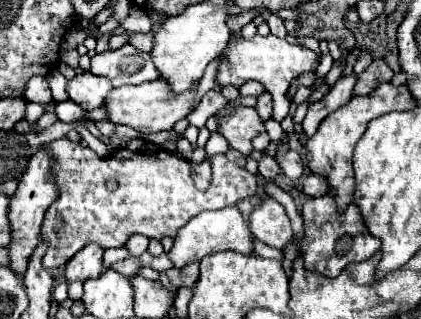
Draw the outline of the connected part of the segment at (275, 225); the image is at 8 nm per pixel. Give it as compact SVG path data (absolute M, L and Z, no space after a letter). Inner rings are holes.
M267 198L259 208L255 208L249 216L249 222L255 238L267 246L283 248L293 240L291 220L285 214L285 208L273 198Z

